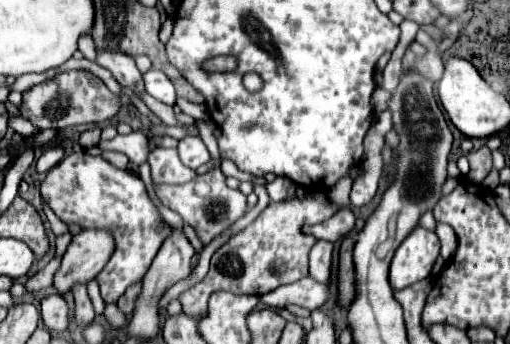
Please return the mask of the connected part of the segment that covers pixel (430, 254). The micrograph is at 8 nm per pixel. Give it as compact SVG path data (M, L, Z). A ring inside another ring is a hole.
M415 228L403 244L397 248L393 262L391 262L391 272L389 272L389 282L393 290L407 288L423 278L427 278L433 270L433 264L439 256L439 238L435 232L429 232L425 228Z

